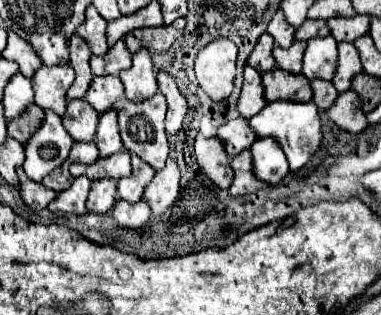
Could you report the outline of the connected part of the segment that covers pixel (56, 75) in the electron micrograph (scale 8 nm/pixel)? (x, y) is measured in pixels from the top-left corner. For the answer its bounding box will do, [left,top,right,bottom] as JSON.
[32,65,74,115]

